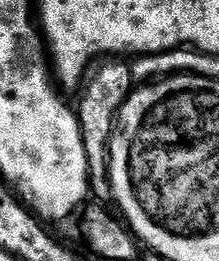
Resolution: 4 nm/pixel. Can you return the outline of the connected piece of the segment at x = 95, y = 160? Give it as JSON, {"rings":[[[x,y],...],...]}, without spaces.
{"rings":[[[110,58],[107,60],[110,60],[107,64],[99,63],[97,67],[89,73],[88,79],[81,89],[81,92],[83,91],[82,101],[76,104],[78,121],[82,127],[82,137],[84,138],[84,150],[90,163],[90,187],[93,195],[95,197],[98,195],[99,198],[102,199],[99,201],[102,202],[111,199],[110,162],[108,159],[110,131],[114,129],[114,120],[118,117],[120,106],[130,97],[131,91],[135,87],[130,64],[127,63],[127,61],[122,61],[125,59]]]}

